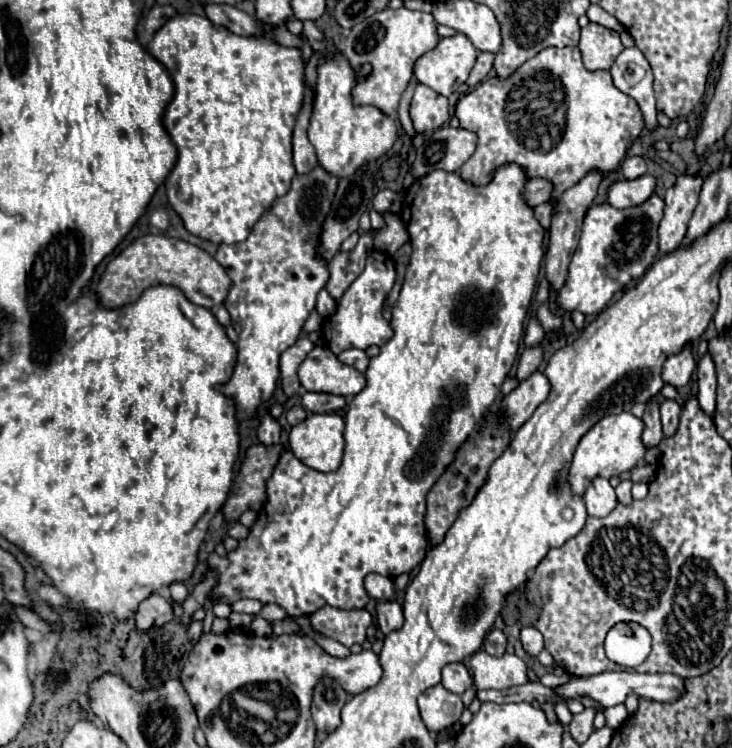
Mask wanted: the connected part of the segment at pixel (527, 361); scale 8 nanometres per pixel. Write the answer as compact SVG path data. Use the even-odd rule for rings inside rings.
M542 344L542 346L536 346L536 348L526 348L526 350L522 352L522 356L520 356L516 378L518 378L518 380L524 380L524 378L528 378L532 372L536 372L538 364L542 362L542 356L544 356L544 344Z

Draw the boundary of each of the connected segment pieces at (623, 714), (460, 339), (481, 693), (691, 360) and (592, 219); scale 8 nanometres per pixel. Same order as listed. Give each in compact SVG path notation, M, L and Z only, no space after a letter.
M616 704L616 706L606 708L604 716L606 716L606 726L616 730L616 728L620 728L620 724L624 724L624 720L628 718L628 712L626 712L624 704Z
M504 164L498 166L492 182L484 186L474 186L472 182L462 180L458 174L446 172L446 170L434 170L426 174L424 178L416 180L404 196L404 208L402 208L402 220L408 228L410 242L412 242L412 256L410 264L406 268L406 276L402 282L402 290L396 302L396 308L392 308L392 320L390 326L394 330L394 336L380 346L380 354L370 358L370 364L364 372L366 376L366 386L362 388L360 394L352 398L348 404L346 412L346 452L340 468L336 472L318 472L308 466L304 466L300 460L290 450L284 450L274 466L274 472L266 484L268 492L268 502L262 508L256 524L250 528L248 540L240 540L240 546L230 552L226 558L218 554L210 554L208 564L216 564L220 568L220 584L216 586L216 592L212 592L210 598L220 598L222 602L236 602L242 598L256 598L262 604L276 602L280 604L290 616L310 616L316 612L316 608L322 608L326 604L334 608L344 608L344 610L354 610L354 608L364 608L368 604L368 594L364 590L364 576L370 572L380 572L382 576L396 578L400 574L410 574L420 560L426 556L426 528L424 528L424 516L426 516L426 494L432 490L436 480L444 474L444 470L452 464L458 448L464 444L464 440L478 428L480 420L484 418L486 410L494 404L498 398L500 386L510 372L516 352L518 352L518 342L522 338L522 322L526 318L534 288L536 288L536 276L540 272L540 264L544 258L544 228L534 216L532 206L526 204L524 200L524 188L526 188L528 176L526 170L518 164Z
M526 682L522 686L510 686L504 690L478 690L476 698L480 702L496 702L496 704L504 704L504 702L544 702L544 700L552 700L552 702L560 702L556 698L556 694L552 692L552 688L542 686L540 682Z
M688 344L678 354L672 354L664 360L662 378L664 382L672 384L674 388L680 388L690 382L694 370L696 370L696 358L692 354L692 346Z
M652 194L646 202L642 202L640 206L632 206L632 208L614 208L608 202L604 204L594 204L586 216L584 216L584 224L582 224L582 232L580 232L580 240L578 240L578 248L572 254L570 266L568 266L568 276L564 286L556 292L556 306L562 314L578 310L584 316L588 314L598 314L604 310L604 306L612 300L612 296L622 290L626 284L630 284L632 280L636 282L644 270L656 260L658 256L658 224L664 216L664 200L658 194Z

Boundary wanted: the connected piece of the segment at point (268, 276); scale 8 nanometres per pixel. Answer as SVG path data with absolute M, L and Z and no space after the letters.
M316 166L312 172L304 176L296 176L292 180L290 190L280 200L276 200L276 204L260 218L260 222L244 242L220 244L218 252L214 254L214 258L222 264L228 278L232 280L232 288L224 298L224 308L232 316L232 326L238 332L238 342L236 342L238 360L234 366L234 374L230 376L228 382L220 384L220 392L232 398L236 408L244 410L246 414L254 414L262 402L272 398L280 376L278 370L280 354L298 340L308 314L314 310L318 292L328 282L328 266L324 260L316 258L316 244L320 240L322 222L334 200L336 186L338 186L338 178L320 166Z

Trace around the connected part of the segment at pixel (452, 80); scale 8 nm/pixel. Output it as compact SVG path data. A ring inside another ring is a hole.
M458 32L450 38L440 38L434 50L416 60L414 78L442 96L450 96L468 80L476 56L478 50L472 46L468 36Z

